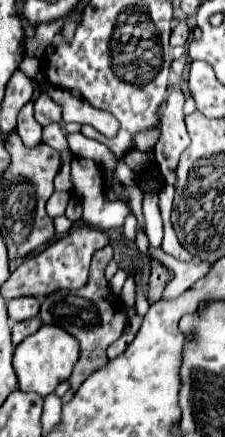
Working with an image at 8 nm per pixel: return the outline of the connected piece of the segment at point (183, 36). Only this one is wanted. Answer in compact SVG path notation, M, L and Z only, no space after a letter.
M179 23L171 32L171 46L184 46L189 39L190 27L187 23Z

